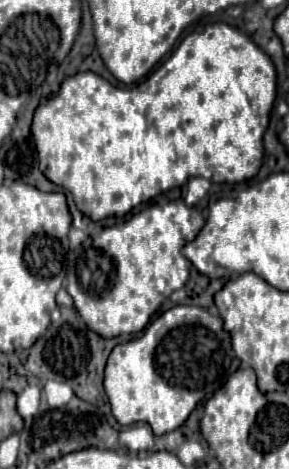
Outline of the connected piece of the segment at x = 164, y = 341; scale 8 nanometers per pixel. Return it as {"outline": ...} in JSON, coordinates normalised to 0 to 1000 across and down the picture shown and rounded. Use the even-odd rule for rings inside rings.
{"outline":[[[671,650],[595,655],[533,680],[491,719],[401,736],[381,753],[360,795],[360,829],[388,864],[388,885],[415,906],[464,906],[478,898],[498,898],[526,910],[533,928],[588,923],[651,893],[692,855],[720,851],[775,821],[803,765],[810,748],[796,714],[775,706],[761,676],[740,676],[713,659]]]}

